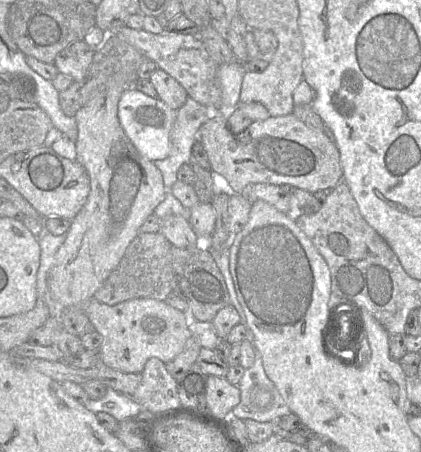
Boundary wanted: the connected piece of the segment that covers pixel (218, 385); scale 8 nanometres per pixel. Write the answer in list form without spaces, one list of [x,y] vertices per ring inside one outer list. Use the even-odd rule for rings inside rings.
[[[208,375],[206,386],[206,407],[217,419],[229,422],[232,409],[240,402],[240,391],[238,386],[229,383],[226,378]]]

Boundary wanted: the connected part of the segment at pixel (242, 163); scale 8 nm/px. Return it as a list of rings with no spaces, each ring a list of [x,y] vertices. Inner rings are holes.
[[[215,112],[200,127],[199,140],[208,154],[210,171],[223,176],[234,193],[241,194],[249,184],[267,183],[297,187],[312,194],[320,190],[331,191],[342,182],[343,171],[335,142],[329,134],[307,125],[294,114],[253,121],[245,131],[237,135],[229,130],[227,121],[227,116]]]

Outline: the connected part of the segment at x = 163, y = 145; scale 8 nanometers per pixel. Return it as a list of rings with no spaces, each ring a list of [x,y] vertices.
[[[128,88],[125,90],[118,104],[119,122],[136,149],[141,155],[151,160],[163,160],[171,151],[170,133],[177,117],[177,110],[168,107],[158,97],[152,98],[146,94]]]

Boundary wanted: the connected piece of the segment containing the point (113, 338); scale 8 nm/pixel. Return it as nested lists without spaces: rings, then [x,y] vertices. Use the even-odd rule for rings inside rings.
[[[93,296],[84,311],[102,336],[99,348],[101,362],[125,373],[140,374],[146,362],[153,357],[164,363],[170,362],[183,351],[193,335],[188,313],[152,298],[135,298],[108,305]]]

